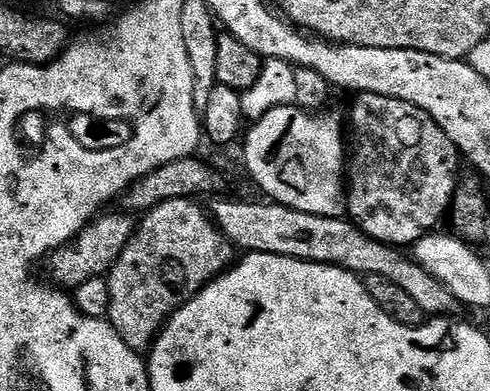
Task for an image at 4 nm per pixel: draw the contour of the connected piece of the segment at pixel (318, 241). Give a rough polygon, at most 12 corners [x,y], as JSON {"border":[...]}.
{"border":[[217,197],[238,252],[387,277],[449,317],[457,298],[416,259],[348,218]]}

